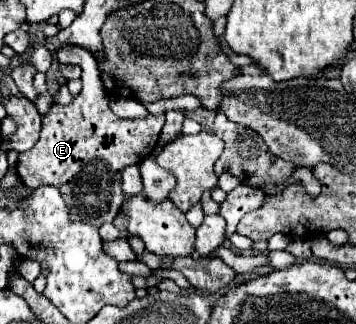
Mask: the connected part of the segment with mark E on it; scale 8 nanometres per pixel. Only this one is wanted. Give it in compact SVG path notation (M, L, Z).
M72 45L60 47L56 57L60 63L76 63L82 67L84 89L72 99L70 105L54 103L48 113L42 115L40 139L30 151L18 155L16 171L22 183L30 189L42 185L56 187L68 205L72 221L102 227L104 223L114 221L124 203L124 193L120 187L122 171L128 165L140 163L140 159L154 151L164 127L164 115L148 113L140 119L122 119L114 115L108 107L108 97L100 81L96 59L82 47Z

